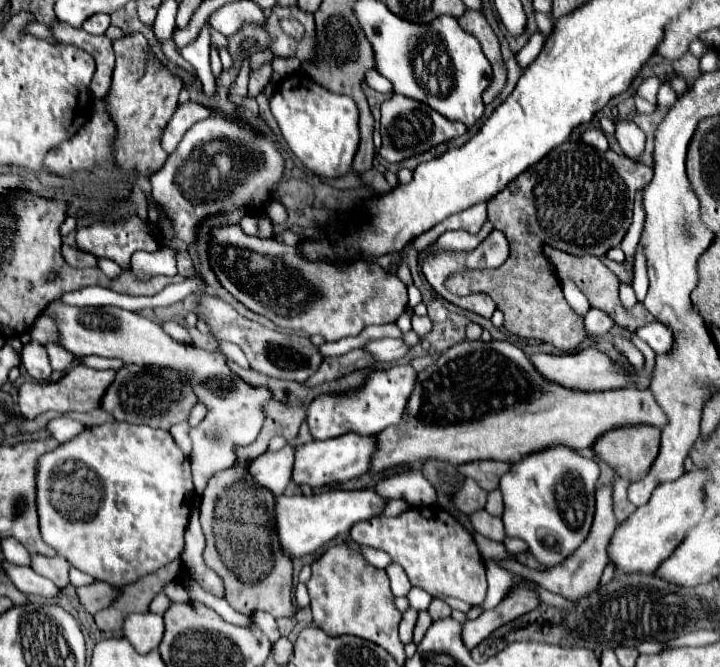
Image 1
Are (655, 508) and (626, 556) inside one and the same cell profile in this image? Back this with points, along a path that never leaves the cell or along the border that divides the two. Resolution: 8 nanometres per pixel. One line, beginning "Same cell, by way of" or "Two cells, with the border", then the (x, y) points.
Same cell, by way of (643, 534)

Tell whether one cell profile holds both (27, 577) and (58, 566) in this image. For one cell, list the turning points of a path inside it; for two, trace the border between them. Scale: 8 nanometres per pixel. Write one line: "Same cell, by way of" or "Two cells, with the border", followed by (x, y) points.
Two cells, with the border (30, 566), (36, 573), (47, 577), (60, 588)

